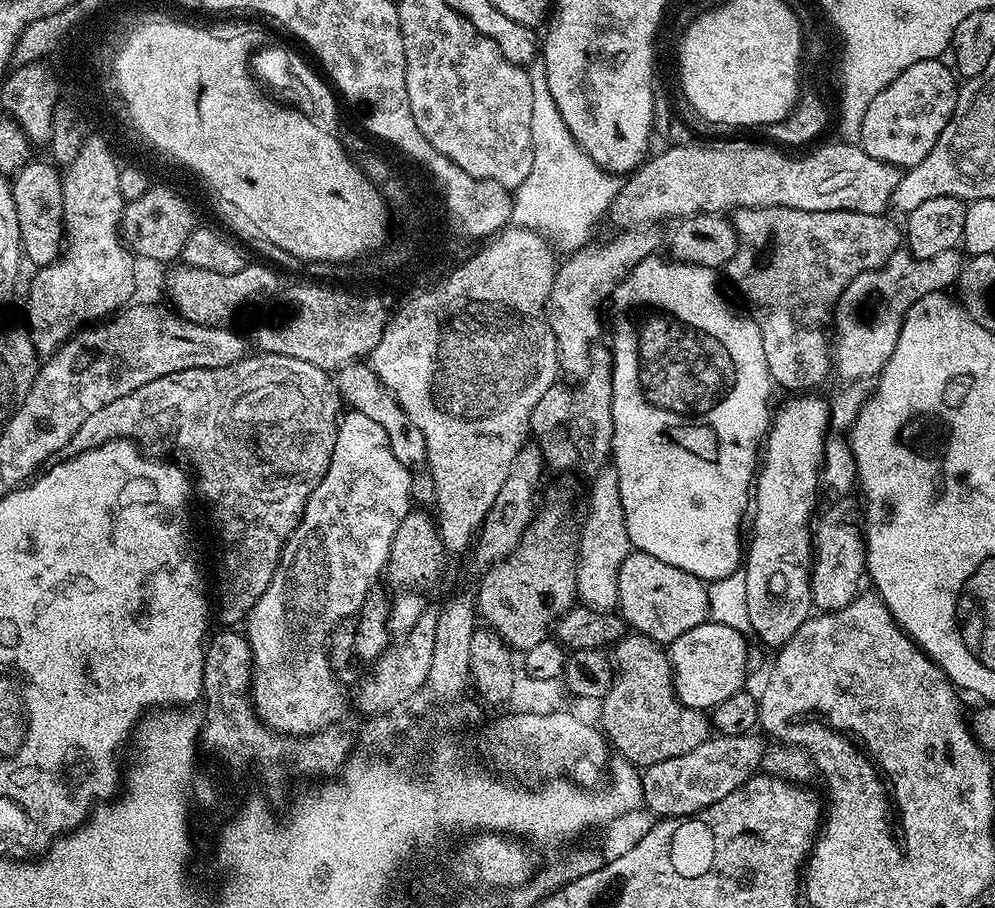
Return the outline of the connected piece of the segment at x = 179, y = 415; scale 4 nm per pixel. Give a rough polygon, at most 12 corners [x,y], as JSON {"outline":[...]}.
{"outline":[[286,354],[182,370],[67,451],[173,444],[220,539],[220,616],[270,586],[342,397]]}

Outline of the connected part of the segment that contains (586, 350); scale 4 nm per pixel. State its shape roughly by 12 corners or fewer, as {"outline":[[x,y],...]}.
{"outline":[[648,230],[589,243],[556,269],[544,319],[579,378],[600,303],[656,248]]}

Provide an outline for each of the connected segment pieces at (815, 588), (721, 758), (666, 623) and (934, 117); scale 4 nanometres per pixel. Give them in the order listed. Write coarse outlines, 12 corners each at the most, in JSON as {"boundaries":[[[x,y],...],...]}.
{"boundaries":[[[851,499],[814,524],[810,600],[845,608],[861,591],[866,545]],[[754,732],[712,736],[651,764],[643,807],[696,815],[748,780],[766,751]],[[640,549],[620,563],[617,607],[671,644],[707,623],[703,581]],[[914,62],[866,106],[858,143],[907,170],[954,114],[957,77]]]}

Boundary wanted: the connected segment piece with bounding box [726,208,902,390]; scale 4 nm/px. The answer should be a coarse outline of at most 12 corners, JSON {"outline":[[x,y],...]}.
{"outline":[[738,208],[728,280],[788,390],[902,236],[883,215]]}

